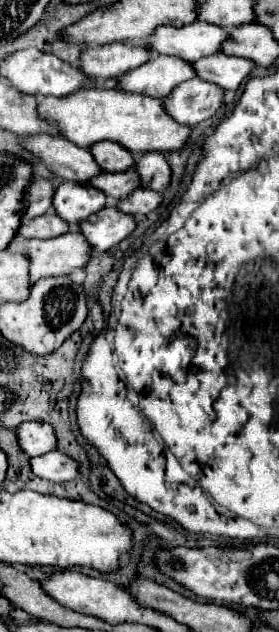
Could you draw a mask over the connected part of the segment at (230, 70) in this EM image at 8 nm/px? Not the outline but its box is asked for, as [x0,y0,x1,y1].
[191,54,253,90]

